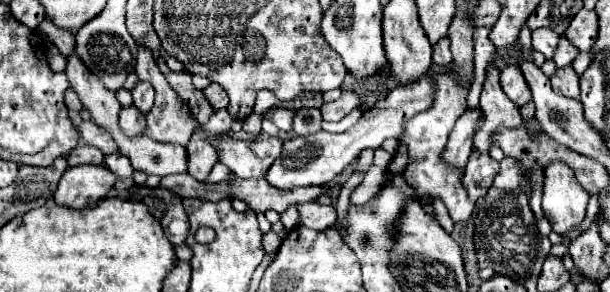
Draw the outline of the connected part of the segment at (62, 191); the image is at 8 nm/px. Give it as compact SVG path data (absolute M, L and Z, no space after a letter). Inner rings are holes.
M107 165L69 167L61 177L53 199L59 205L83 209L91 203L105 199L107 193L113 189L115 181L117 175L111 173Z

